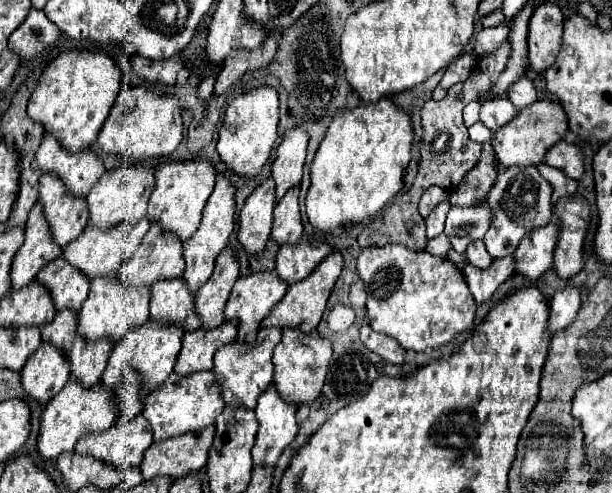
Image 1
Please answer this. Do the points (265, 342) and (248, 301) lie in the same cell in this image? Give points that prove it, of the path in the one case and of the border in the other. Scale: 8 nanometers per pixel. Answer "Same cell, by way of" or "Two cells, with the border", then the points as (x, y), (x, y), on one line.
Two cells, with the border (236, 340), (241, 344), (254, 344), (257, 334), (259, 333), (259, 330)

